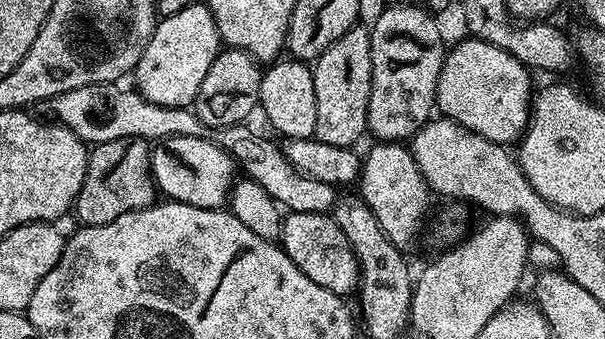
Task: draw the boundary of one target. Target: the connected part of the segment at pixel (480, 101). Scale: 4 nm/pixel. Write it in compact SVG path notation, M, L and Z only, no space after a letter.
M465 37L462 43L457 43L448 48L443 69L439 73L439 85L437 86L436 110L444 118L455 121L471 133L483 137L492 143L502 145L516 144L525 133L531 118L531 104L535 98L533 83L529 80L530 68L525 67L511 53L499 49L482 39Z

